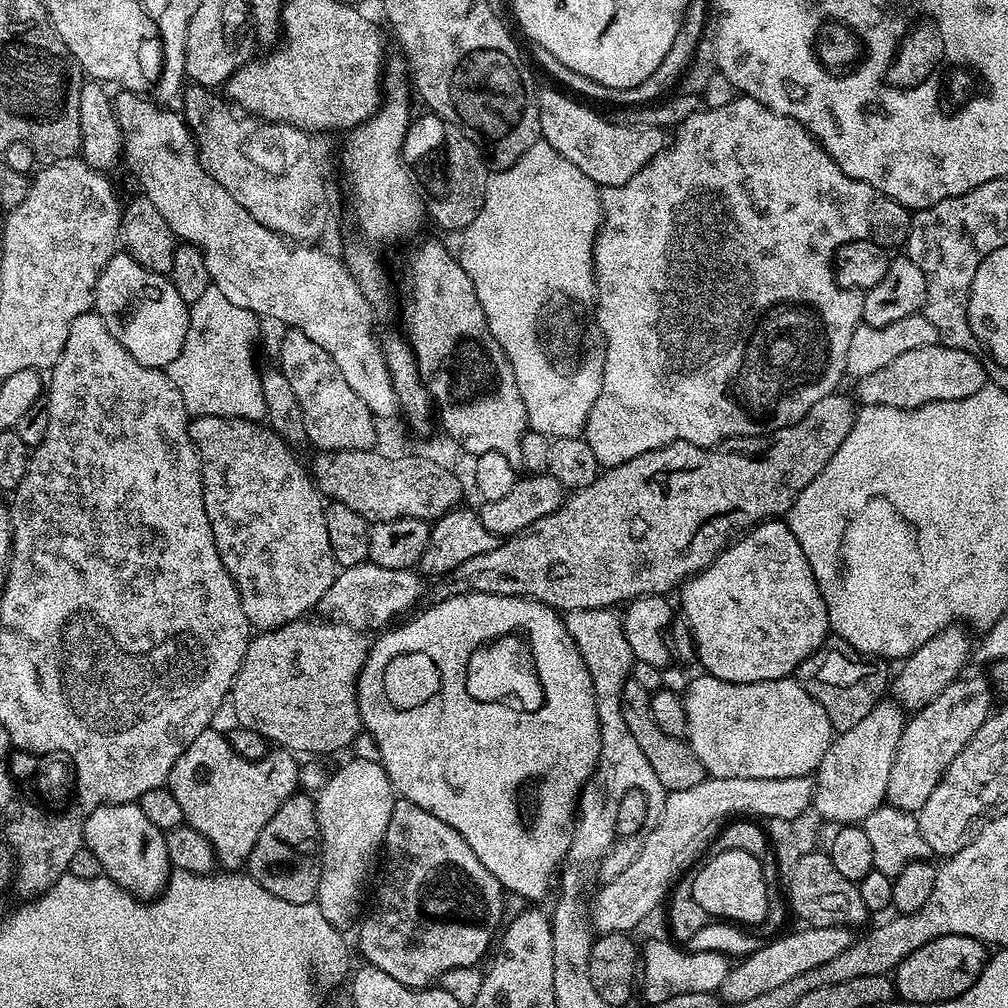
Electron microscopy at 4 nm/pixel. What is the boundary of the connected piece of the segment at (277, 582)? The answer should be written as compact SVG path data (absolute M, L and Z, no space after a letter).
M198 416L189 423L188 433L200 454L200 477L204 487L204 509L206 510L206 518L210 518L210 530L214 534L214 546L218 550L226 570L232 575L232 580L236 583L236 589L240 592L242 610L246 610L246 618L253 629L275 630L292 620L301 619L307 613L304 612L307 608L315 609L322 596L326 594L326 590L330 589L331 583L334 582L338 567L334 554L331 553L330 535L327 534L326 504L313 483L311 475L306 471L304 464L300 465L296 461L296 456L292 453L295 451L289 447L281 436L275 434L264 436L265 429L263 427L260 429L260 427L259 423L251 420L241 420L227 416Z

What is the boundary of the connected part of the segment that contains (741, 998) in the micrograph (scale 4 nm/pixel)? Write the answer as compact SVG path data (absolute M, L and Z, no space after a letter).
M804 926L801 929L801 932L792 932L789 936L781 935L779 938L769 939L761 943L753 956L743 957L739 962L733 963L718 990L721 1001L725 1005L735 1006L738 1002L750 1002L750 998L759 998L761 994L782 986L782 982L790 982L790 978L798 978L806 974L806 970L814 970L830 962L830 958L842 954L854 941L853 929L848 926Z

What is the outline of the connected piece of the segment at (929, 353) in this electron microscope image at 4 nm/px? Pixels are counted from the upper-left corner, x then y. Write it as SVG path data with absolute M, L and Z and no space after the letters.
M943 342L922 346L918 350L906 350L900 360L874 370L868 376L855 381L855 399L861 405L894 406L895 408L921 408L924 404L933 404L939 400L961 400L978 394L988 383L984 373L984 364L975 356L975 351L950 348Z

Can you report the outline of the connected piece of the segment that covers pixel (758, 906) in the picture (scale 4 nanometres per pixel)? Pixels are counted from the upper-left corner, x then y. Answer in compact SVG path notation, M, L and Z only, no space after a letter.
M730 848L725 852L717 851L700 869L695 869L693 884L694 899L708 912L709 917L724 922L735 922L740 926L759 926L770 911L768 905L768 880L764 877L761 857L747 853L744 849Z

